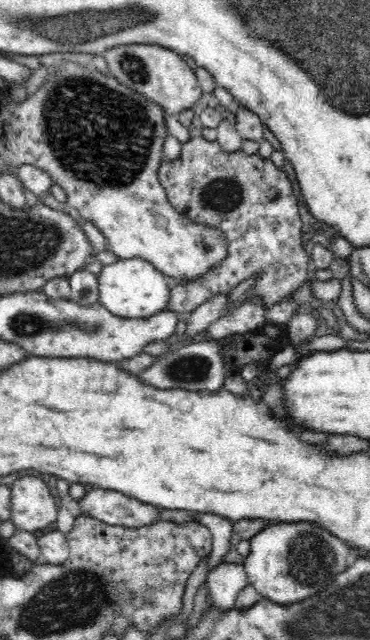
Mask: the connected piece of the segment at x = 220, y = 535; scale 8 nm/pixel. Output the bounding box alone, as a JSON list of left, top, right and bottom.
[193,512,234,573]

